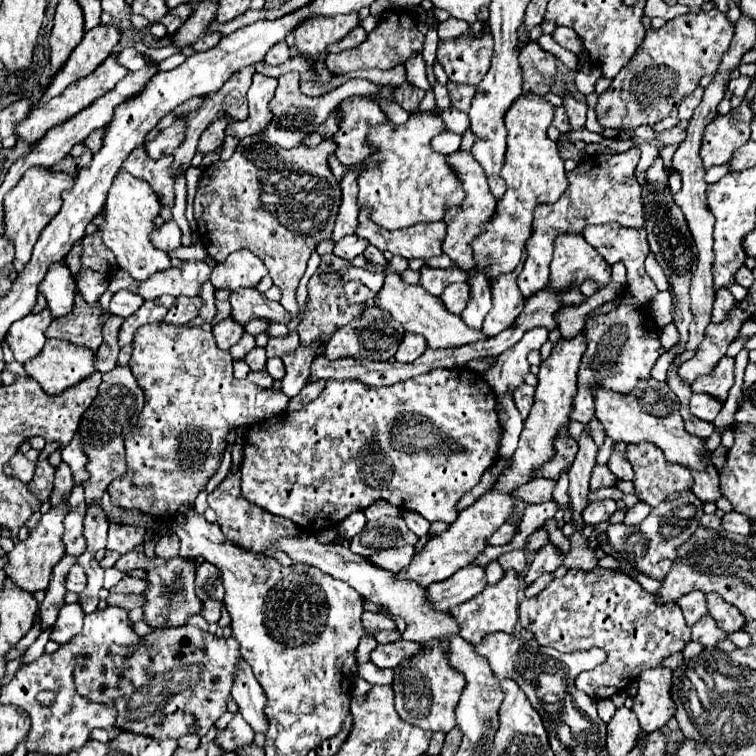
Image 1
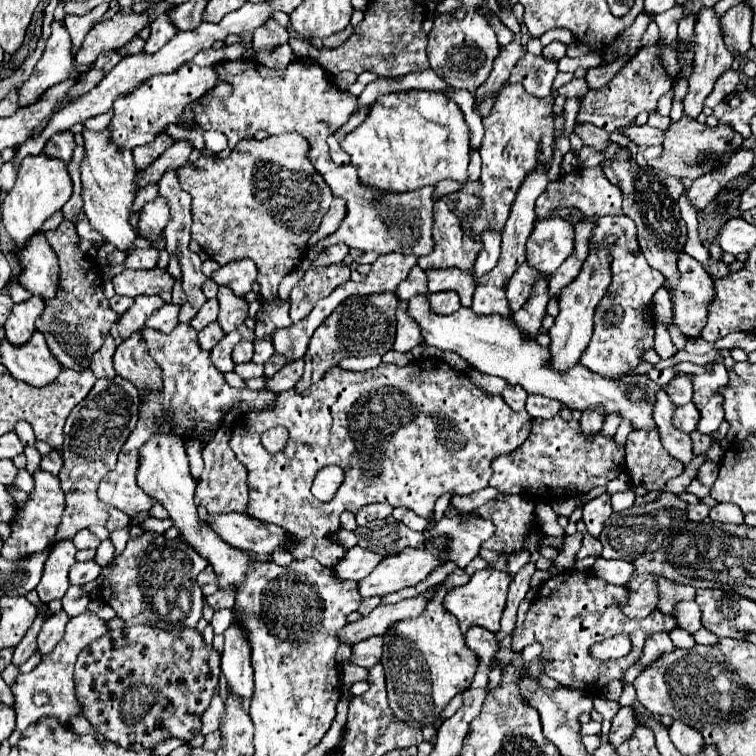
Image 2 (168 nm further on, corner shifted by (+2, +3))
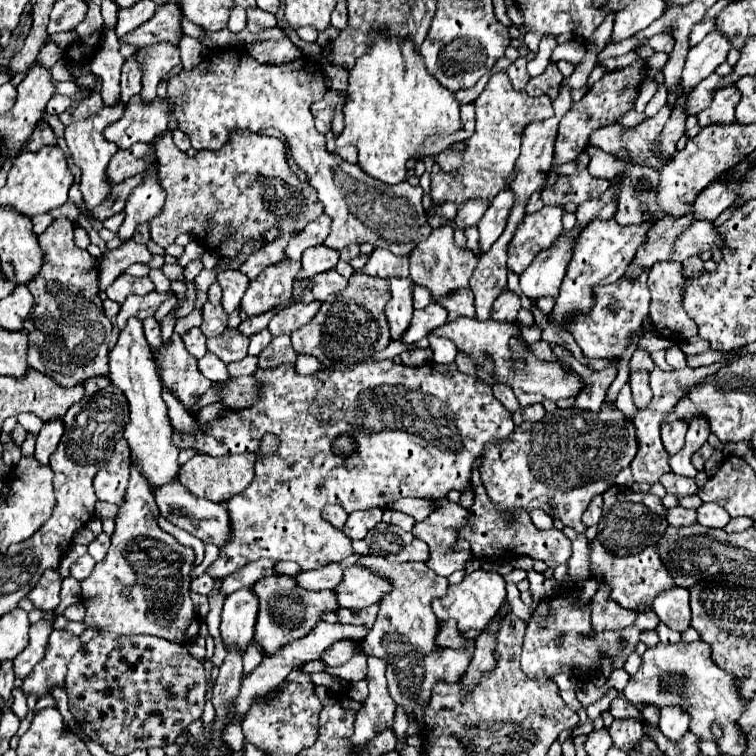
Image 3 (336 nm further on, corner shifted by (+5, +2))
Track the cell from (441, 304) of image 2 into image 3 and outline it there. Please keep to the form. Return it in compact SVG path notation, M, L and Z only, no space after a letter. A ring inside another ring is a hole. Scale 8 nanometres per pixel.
M433 301L425 309L419 309L419 311L413 313L409 329L399 337L399 341L407 343L407 345L413 345L419 339L427 337L433 329L445 325L445 321L447 321L447 311L439 303Z

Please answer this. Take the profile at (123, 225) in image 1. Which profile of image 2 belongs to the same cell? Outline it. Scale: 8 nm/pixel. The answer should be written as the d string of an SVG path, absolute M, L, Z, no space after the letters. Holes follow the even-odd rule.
M108 128L102 132L84 130L84 148L88 152L86 160L82 162L82 198L84 198L84 212L90 220L92 228L98 230L106 242L114 244L118 250L130 254L134 248L134 240L138 238L136 228L130 224L132 204L138 194L136 184L136 164L132 160L130 150L118 150L114 142L110 142Z

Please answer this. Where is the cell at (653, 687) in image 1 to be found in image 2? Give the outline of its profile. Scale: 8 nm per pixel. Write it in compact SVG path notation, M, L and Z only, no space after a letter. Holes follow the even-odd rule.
M624 706L620 708L620 712L614 716L612 720L612 730L610 730L610 742L614 742L616 746L620 746L624 740L628 740L628 736L632 734L632 730L636 730L640 724L636 720L636 710L632 706Z

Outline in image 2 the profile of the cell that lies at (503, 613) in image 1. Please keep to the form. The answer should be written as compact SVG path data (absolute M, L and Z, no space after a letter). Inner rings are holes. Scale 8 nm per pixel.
M494 568L480 570L470 578L468 584L464 584L460 588L452 588L446 594L444 608L458 618L462 632L468 632L468 628L472 624L482 626L482 628L486 628L490 632L496 632L496 628L500 628L500 616L504 612L506 592L508 592L510 582L512 582L512 576L508 572L500 572L500 570L494 570Z

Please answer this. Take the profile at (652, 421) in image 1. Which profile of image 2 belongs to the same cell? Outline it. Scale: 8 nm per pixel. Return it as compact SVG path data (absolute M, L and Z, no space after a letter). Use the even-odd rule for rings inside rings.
M416 294L408 300L408 316L418 322L418 326L422 328L422 338L428 346L458 352L476 370L500 376L510 384L522 384L528 394L542 394L560 400L562 404L568 404L568 408L576 410L604 408L604 416L620 414L620 418L632 422L634 430L656 428L656 422L652 422L652 408L656 404L656 392L660 390L660 386L646 374L628 374L620 380L610 380L580 364L566 372L550 370L546 366L550 356L548 348L540 348L536 340L524 338L512 318L496 314L478 318L470 308L460 308L454 314L440 316L430 310L428 294Z

